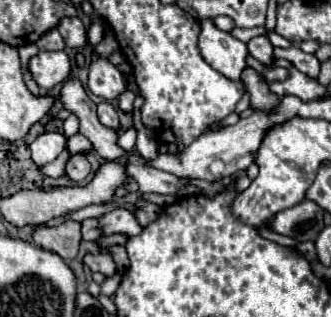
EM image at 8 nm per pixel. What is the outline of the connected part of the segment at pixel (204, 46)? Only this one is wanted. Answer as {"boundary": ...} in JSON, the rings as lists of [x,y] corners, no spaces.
{"boundary":[[[203,20],[197,46],[209,66],[231,80],[239,80],[243,66],[247,66],[245,58],[249,54],[247,46],[241,40],[233,38],[229,32],[219,30],[213,20]]]}

